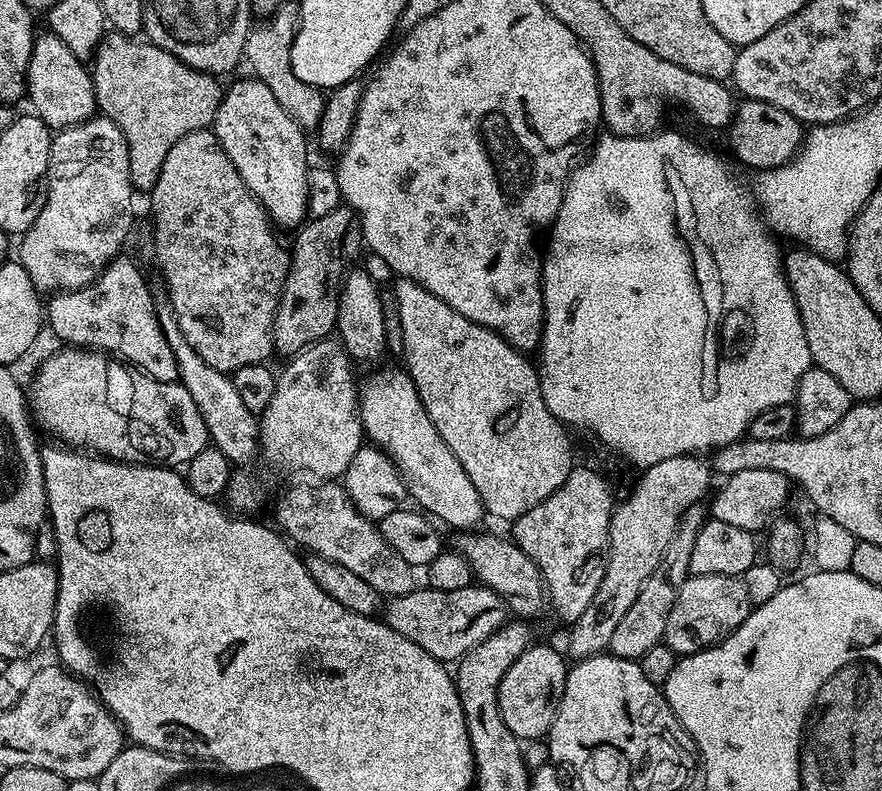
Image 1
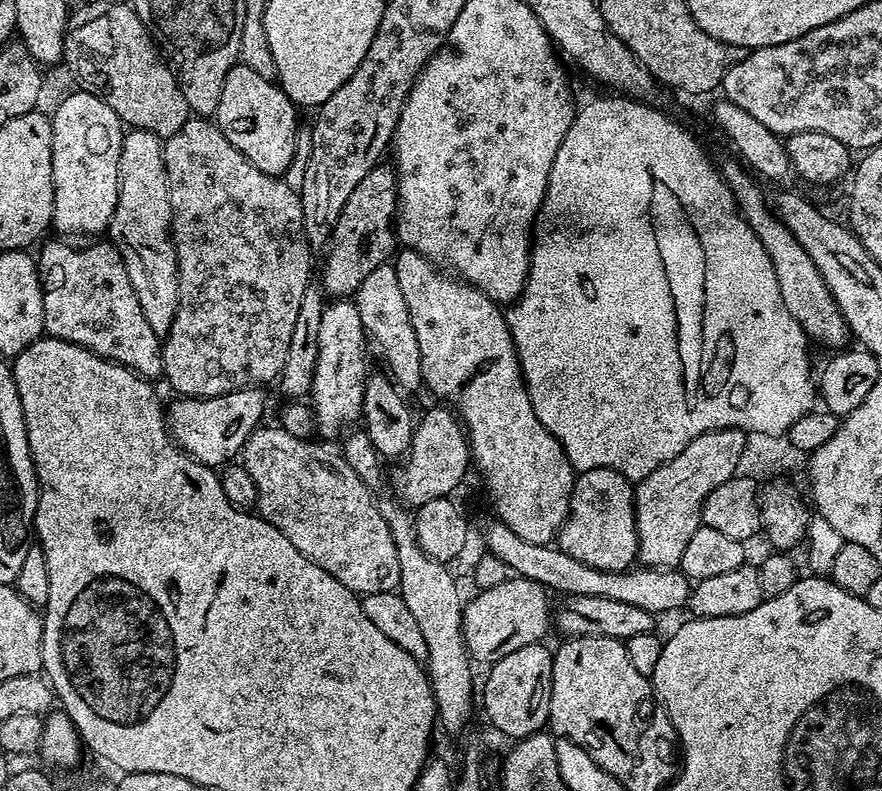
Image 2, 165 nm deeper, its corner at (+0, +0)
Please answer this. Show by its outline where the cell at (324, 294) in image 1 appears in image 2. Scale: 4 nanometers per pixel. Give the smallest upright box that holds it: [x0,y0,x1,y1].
[318,164,396,297]

